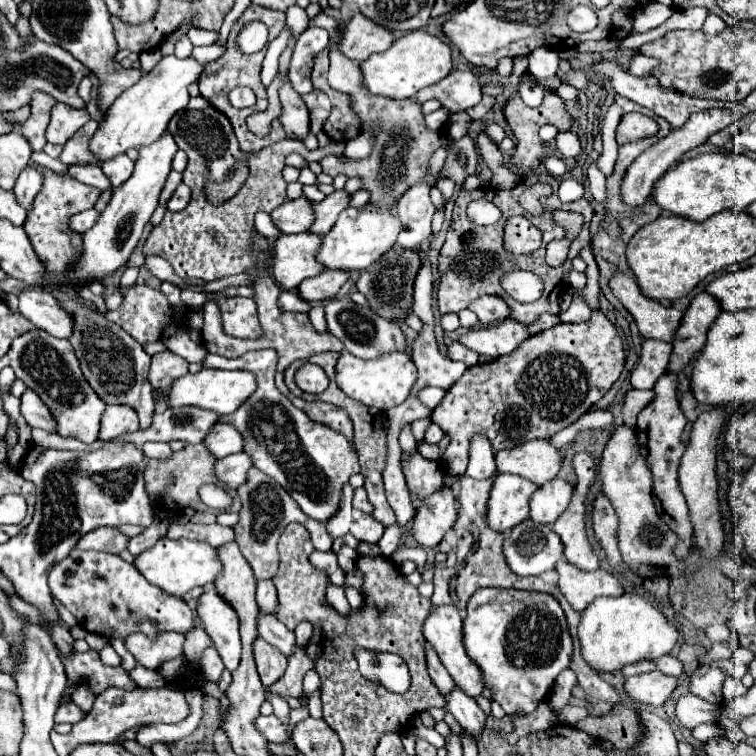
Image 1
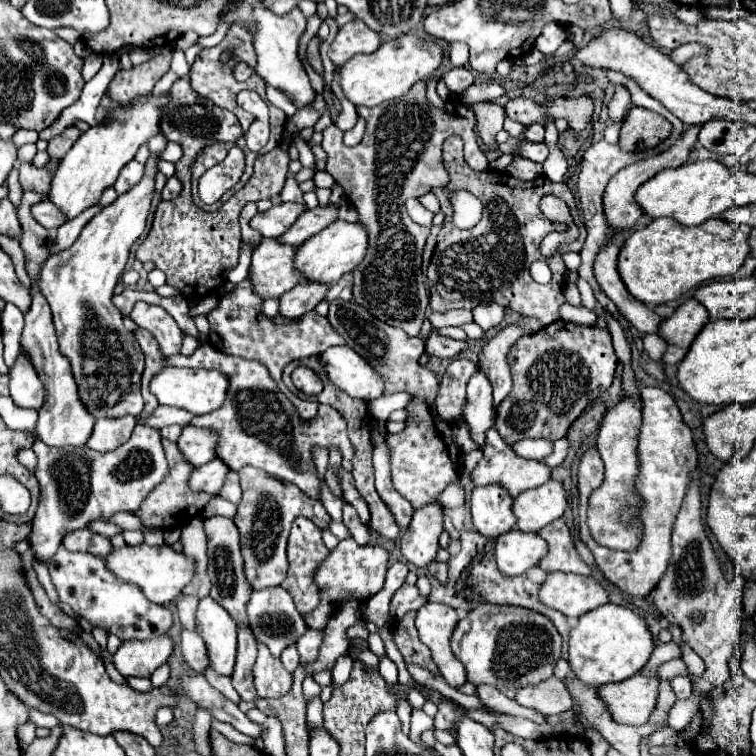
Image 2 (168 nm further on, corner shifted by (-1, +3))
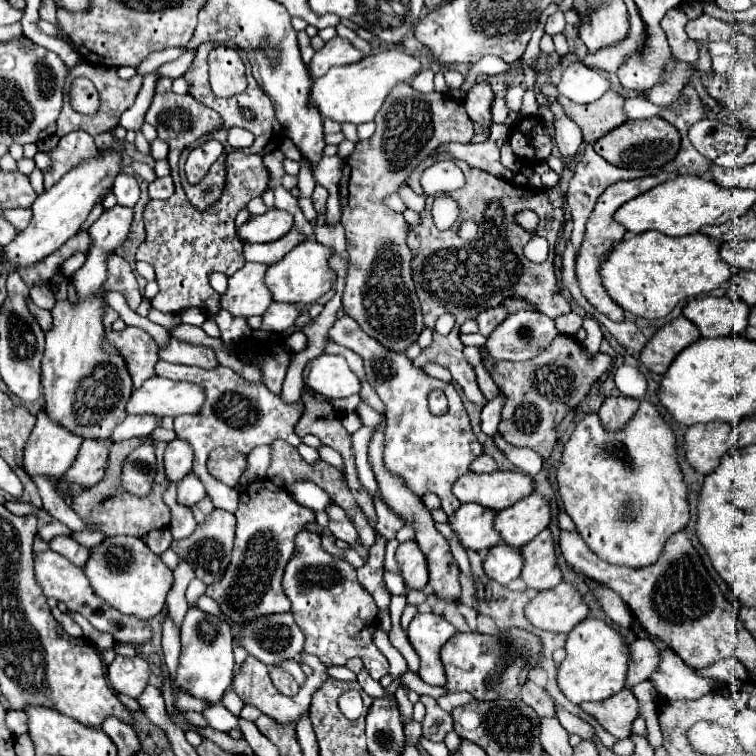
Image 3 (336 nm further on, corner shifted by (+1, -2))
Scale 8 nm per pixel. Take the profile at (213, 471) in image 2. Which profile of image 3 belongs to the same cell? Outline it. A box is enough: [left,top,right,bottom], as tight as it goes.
[178,474,206,506]

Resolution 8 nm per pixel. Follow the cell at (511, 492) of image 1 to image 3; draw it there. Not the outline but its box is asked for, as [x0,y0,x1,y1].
[448,504,500,550]

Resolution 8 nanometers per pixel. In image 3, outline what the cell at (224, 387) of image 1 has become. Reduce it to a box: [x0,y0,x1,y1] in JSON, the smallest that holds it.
[126,376,204,418]

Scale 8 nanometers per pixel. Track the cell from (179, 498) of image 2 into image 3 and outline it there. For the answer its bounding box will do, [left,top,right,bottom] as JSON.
[72,438,170,538]

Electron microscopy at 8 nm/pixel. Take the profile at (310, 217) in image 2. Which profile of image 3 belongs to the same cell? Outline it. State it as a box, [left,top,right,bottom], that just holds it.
[242,230,304,266]

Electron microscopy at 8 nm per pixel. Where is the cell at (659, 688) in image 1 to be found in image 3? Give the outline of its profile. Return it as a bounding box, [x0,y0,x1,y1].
[580,688,638,738]

